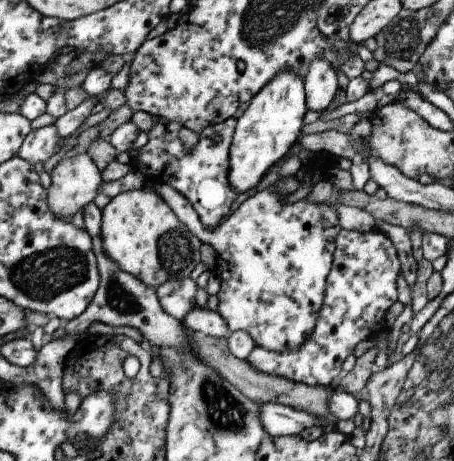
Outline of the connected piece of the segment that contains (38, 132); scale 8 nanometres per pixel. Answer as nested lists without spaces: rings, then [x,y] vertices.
[[[54,125],[43,126],[38,129],[31,129],[23,139],[17,156],[25,160],[29,166],[38,162],[45,162],[50,156],[59,152],[66,145],[67,137],[60,137]]]

